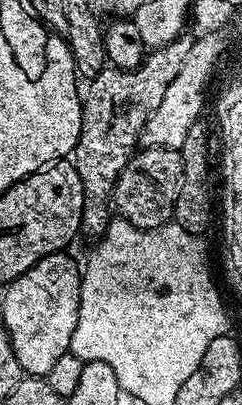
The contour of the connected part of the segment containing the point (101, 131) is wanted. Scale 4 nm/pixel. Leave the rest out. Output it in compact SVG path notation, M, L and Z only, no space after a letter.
M180 36L179 40L170 41L168 45L152 48L135 69L108 67L102 69L96 77L90 78L88 85L91 86L88 89L86 86L81 97L81 135L79 142L75 144L73 164L77 175L81 175L83 188L81 229L92 239L102 237L108 223L112 221L113 194L117 179L130 163L149 115L153 115L153 111L161 107L161 99L165 99L165 87L169 87L169 83L177 79L177 71L181 71L181 63L185 63L185 55L189 55L191 43L190 36Z

